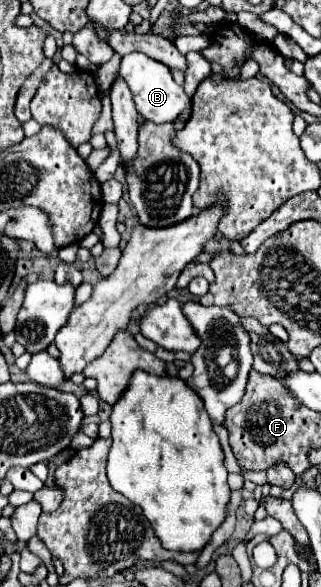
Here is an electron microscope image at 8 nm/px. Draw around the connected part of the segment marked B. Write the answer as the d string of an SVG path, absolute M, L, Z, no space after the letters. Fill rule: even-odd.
M129 53L123 57L121 61L121 69L119 69L121 79L125 79L127 87L133 93L133 101L137 105L137 113L151 123L173 123L181 111L187 107L189 97L185 95L183 87L177 85L169 73L169 67L165 67L163 63L143 55L143 53Z

